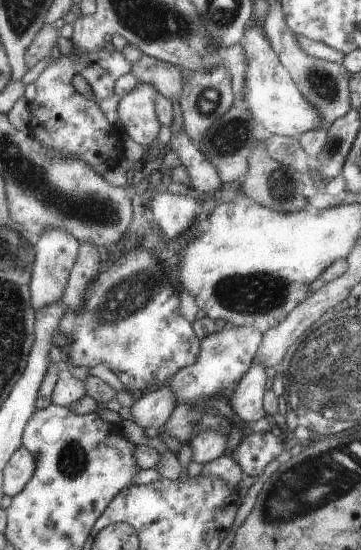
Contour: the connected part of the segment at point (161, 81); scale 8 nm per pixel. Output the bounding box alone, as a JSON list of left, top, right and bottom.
[129,54,183,100]

